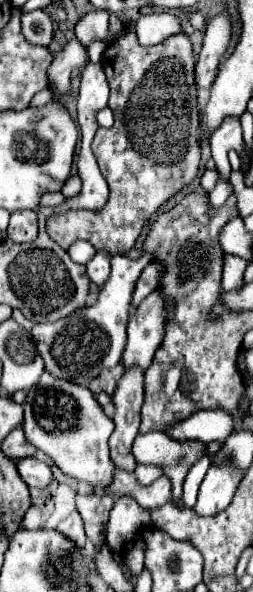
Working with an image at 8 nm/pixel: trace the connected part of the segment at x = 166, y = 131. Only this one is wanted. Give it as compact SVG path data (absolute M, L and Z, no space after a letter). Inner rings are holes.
M128 21L120 37L106 47L100 63L110 85L114 125L96 131L92 151L108 181L110 197L100 211L70 209L68 213L50 215L46 231L64 249L76 239L84 239L96 249L124 255L136 243L154 211L198 173L200 111L194 73L196 61L186 33L176 33L158 45L142 47L136 37L136 21Z

